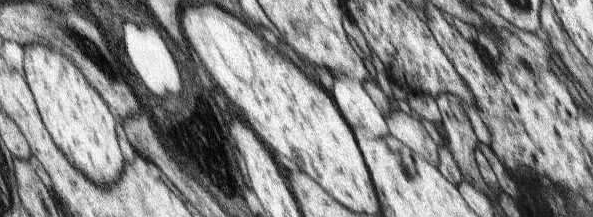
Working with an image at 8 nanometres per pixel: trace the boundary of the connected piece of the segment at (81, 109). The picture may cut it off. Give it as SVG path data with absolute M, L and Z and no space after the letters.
M27 44L22 48L27 84L34 93L35 104L55 144L62 149L69 162L95 184L119 184L127 161L117 138L117 118L104 98L85 80L79 68L57 50L45 44Z

